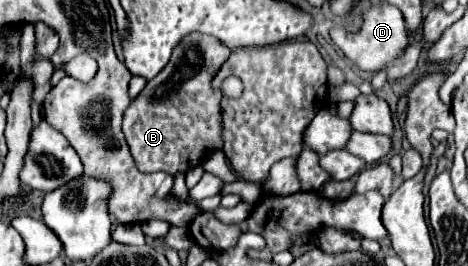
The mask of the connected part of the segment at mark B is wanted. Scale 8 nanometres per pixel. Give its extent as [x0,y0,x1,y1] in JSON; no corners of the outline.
[122,32,232,176]

